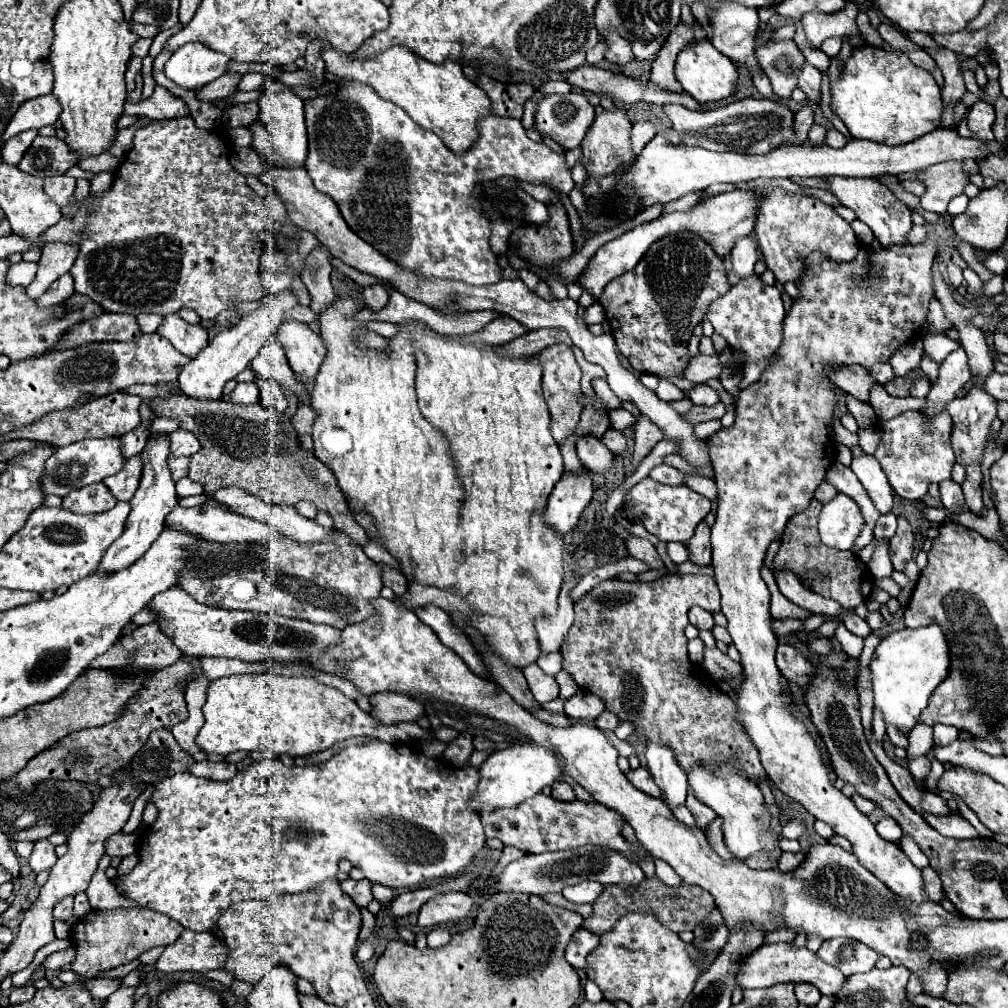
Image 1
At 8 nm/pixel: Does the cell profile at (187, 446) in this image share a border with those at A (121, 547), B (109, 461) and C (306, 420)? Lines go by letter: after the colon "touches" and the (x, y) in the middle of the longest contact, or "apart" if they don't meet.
A: touches (168, 444)
B: apart
C: apart

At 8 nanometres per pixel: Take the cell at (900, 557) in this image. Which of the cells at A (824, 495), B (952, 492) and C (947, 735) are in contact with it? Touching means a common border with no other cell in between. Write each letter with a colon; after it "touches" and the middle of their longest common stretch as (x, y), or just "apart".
A: apart
B: apart
C: apart

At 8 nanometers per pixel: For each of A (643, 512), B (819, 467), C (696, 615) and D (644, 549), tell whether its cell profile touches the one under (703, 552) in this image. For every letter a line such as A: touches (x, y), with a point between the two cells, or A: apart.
A: touches (694, 530)
B: touches (710, 545)
C: apart
D: apart

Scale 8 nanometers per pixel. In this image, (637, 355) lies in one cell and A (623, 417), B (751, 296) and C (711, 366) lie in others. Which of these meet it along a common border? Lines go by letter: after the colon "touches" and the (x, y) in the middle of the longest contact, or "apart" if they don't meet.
A: apart
B: touches (715, 300)
C: touches (684, 367)

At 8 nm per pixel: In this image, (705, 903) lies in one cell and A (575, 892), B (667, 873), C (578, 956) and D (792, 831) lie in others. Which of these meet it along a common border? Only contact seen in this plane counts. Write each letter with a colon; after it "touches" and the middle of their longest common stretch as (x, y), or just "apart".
A: touches (598, 894)
B: touches (667, 884)
C: touches (591, 930)
D: apart

